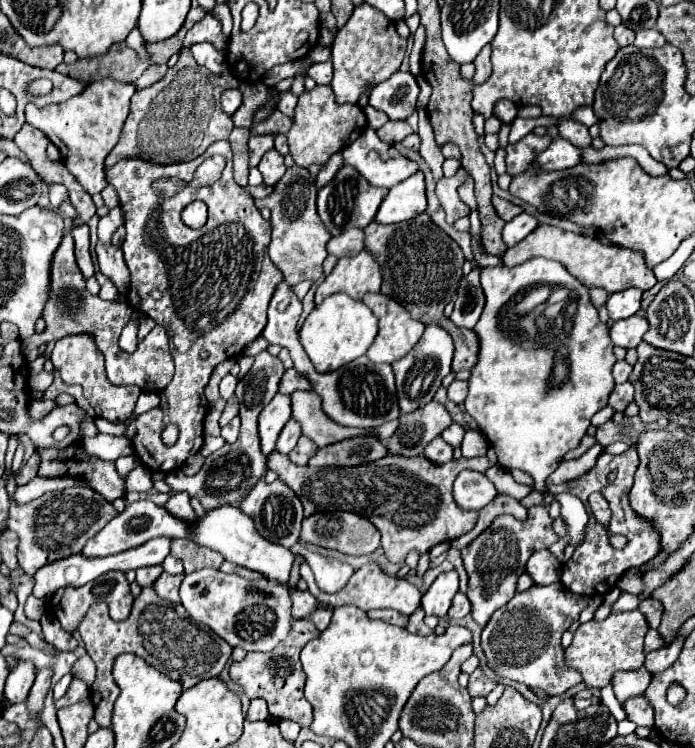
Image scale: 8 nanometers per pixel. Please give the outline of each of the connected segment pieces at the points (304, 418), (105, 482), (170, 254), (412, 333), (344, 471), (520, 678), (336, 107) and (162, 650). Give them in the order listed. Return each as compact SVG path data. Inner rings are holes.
M292 392L292 418L300 422L302 434L314 440L320 448L358 436L366 430L358 428L344 428L332 422L320 408L320 398L314 392Z
M72 444L66 450L38 450L42 456L38 476L58 478L58 476L76 476L84 478L90 488L102 494L108 502L124 494L124 480L118 476L114 462L104 462L94 456L88 456L80 444Z
M228 140L214 142L206 154L184 164L158 166L144 160L122 160L106 170L106 180L116 188L124 212L126 236L122 240L122 252L132 274L130 292L126 292L128 306L164 326L170 332L170 342L176 346L172 350L176 364L174 380L158 394L160 404L136 416L126 426L124 436L136 448L134 454L144 466L152 472L172 472L192 454L200 452L204 444L204 418L208 414L204 388L216 364L240 356L264 330L268 302L280 284L280 270L270 260L268 270L262 270L268 250L268 220L262 218L254 200L238 184L234 188ZM212 154L226 158L224 178L218 180L218 186L180 190L168 200L158 198L150 190L152 180L164 176L192 180L196 168ZM194 200L208 204L208 224L200 230L192 230L180 220L182 210ZM154 292L158 292L158 298L152 296ZM202 350L208 352L206 358L200 356ZM168 424L176 424L180 430L172 446L162 442L162 432Z
M366 294L364 304L378 316L380 330L366 356L372 362L396 362L422 338L424 324L412 320L408 310L384 294Z
M276 450L268 454L268 470L274 470L278 478L302 500L306 518L324 510L348 510L368 518L380 530L382 548L388 560L394 564L404 562L410 550L426 554L432 546L440 542L452 542L472 530L478 512L466 512L456 506L452 496L452 482L466 468L486 472L488 466L490 462L486 456L460 460L452 458L448 464L436 466L424 456L404 458L388 454L386 458L362 466L314 470L312 466L294 466L288 456Z
M560 582L550 584L550 586L532 586L526 592L516 594L506 606L498 608L492 614L488 626L482 630L482 650L488 658L488 666L498 676L526 684L528 688L538 688L538 690L546 692L548 696L564 694L574 684L582 682L582 678L576 670L564 668L564 650L560 646L560 638L570 628L572 622L578 621L580 613L590 602L592 602L592 596L576 596L570 590L564 590L564 586Z
M316 86L298 98L294 128L288 132L290 154L294 162L304 168L310 164L324 164L332 154L344 150L344 146L350 146L350 142L354 142L364 128L366 116L358 104L338 104L332 94L332 86Z
M142 588L142 594L134 600L130 616L122 622L114 622L108 616L108 606L104 606L104 602L92 604L88 614L80 622L78 632L84 640L86 652L98 668L96 680L90 686L90 698L94 704L94 720L100 727L111 725L112 704L120 692L112 678L112 664L120 654L130 652L144 658L150 666L154 666L168 678L178 680L182 684L182 690L188 690L202 680L220 676L222 668L226 666L232 654L232 646L228 642L224 642L208 626L192 622L182 604L162 600L154 592L154 588Z

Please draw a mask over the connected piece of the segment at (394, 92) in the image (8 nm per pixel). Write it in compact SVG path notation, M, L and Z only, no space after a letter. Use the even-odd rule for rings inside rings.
M396 72L386 82L380 82L370 92L370 104L376 110L382 110L390 116L390 120L406 120L414 108L418 98L418 82L412 72Z

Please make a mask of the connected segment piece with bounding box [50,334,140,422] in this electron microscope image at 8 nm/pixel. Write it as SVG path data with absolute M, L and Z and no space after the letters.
M68 334L60 338L52 350L50 356L54 368L60 370L60 376L66 384L80 384L84 388L86 400L94 406L96 416L106 418L110 422L124 422L134 412L136 400L140 396L138 386L114 386L108 382L104 372L104 354L96 350L96 344L92 342L92 334Z

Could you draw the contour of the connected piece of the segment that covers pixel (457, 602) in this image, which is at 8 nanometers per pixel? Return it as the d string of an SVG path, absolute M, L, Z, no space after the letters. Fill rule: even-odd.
M458 592L458 594L454 596L454 600L452 600L450 610L448 610L448 618L452 618L452 620L460 620L460 618L464 618L466 614L470 614L470 602L468 602L466 594Z

